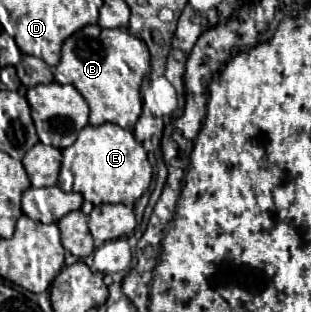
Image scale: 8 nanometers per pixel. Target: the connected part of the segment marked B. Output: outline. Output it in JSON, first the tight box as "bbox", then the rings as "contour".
{"bbox":[53,24,149,128],"contour":[[[97,24],[77,30],[63,42],[61,62],[55,66],[53,76],[59,84],[75,86],[87,100],[91,114],[89,124],[113,122],[121,128],[131,128],[141,116],[141,80],[149,72],[149,50],[145,42],[129,34],[127,28],[105,30]]]}

